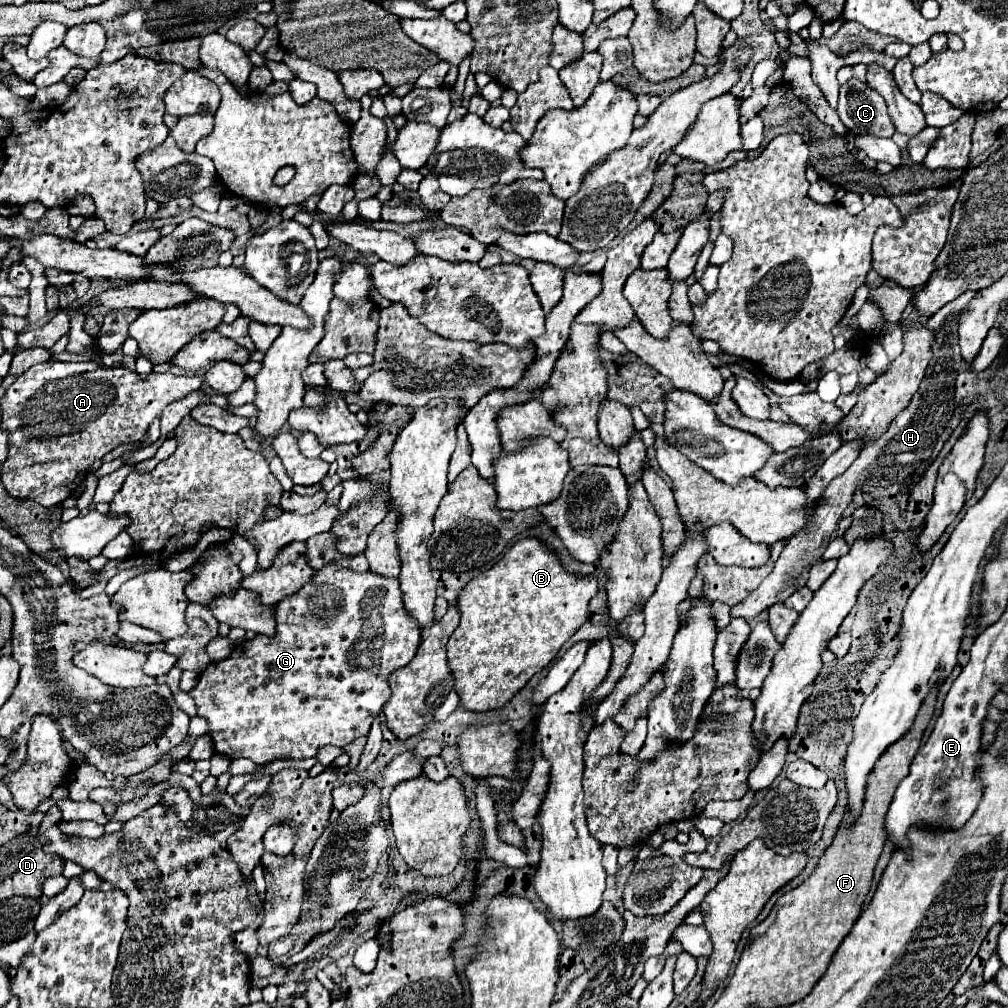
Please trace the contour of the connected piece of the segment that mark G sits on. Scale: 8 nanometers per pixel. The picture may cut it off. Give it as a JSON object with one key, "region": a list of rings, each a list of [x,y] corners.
{"region":[[[326,566],[326,570],[318,570],[318,574],[314,574],[314,582],[310,582],[310,586],[306,586],[306,590],[300,590],[298,594],[294,594],[294,598],[286,598],[286,602],[280,602],[276,606],[276,622],[278,622],[278,632],[274,638],[268,638],[264,634],[256,634],[252,640],[240,642],[236,644],[232,656],[228,656],[226,660],[220,662],[212,662],[202,674],[198,684],[188,692],[198,708],[198,716],[208,720],[208,736],[212,738],[214,744],[214,752],[216,754],[224,754],[228,758],[248,758],[258,766],[270,764],[274,760],[284,760],[284,758],[294,758],[294,760],[304,760],[304,758],[314,758],[316,752],[328,744],[332,746],[346,746],[350,744],[354,738],[358,736],[366,736],[372,720],[382,712],[384,704],[390,700],[390,684],[388,684],[388,676],[398,670],[404,668],[416,654],[418,646],[420,646],[420,630],[418,630],[418,622],[414,622],[410,618],[410,614],[406,614],[404,606],[402,606],[402,596],[400,596],[400,586],[396,578],[382,578],[378,574],[354,574],[352,570],[338,570],[336,566]]]}

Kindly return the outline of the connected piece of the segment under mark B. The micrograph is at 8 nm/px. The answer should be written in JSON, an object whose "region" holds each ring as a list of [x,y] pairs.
{"region":[[[536,538],[518,540],[498,564],[472,578],[456,598],[460,626],[448,642],[448,668],[454,676],[454,690],[460,696],[464,710],[488,712],[502,708],[518,690],[522,690],[534,674],[554,660],[562,644],[586,622],[588,602],[596,590],[596,576],[574,578],[566,574],[558,556]]]}

